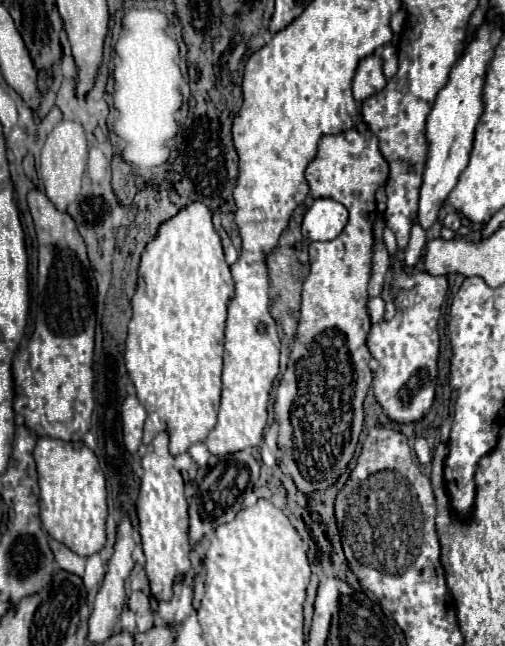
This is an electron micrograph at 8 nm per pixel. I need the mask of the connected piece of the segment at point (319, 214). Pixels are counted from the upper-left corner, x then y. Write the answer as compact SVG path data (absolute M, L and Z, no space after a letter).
M318 198L308 208L302 220L302 236L308 240L332 240L336 238L348 222L348 210L332 200Z

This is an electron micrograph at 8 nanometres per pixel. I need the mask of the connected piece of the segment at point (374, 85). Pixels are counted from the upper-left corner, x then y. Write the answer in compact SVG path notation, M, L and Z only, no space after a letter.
M378 54L362 58L356 68L356 76L352 80L354 100L360 104L368 96L380 92L384 86L386 86L386 78L382 74L382 58Z

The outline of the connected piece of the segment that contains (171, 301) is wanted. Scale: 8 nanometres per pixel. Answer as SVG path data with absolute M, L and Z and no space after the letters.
M192 202L158 226L156 236L142 252L124 352L126 370L136 386L136 396L148 412L142 444L150 444L152 436L166 430L170 434L170 454L176 456L186 452L192 444L204 442L208 432L216 426L222 386L226 302L232 294L234 282L230 266L224 260L222 240L212 224L212 212L206 204Z

